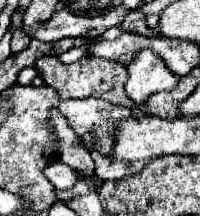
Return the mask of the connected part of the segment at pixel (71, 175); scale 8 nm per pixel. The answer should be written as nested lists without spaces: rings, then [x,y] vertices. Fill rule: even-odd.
[[[56,161],[56,163],[50,163],[46,169],[44,169],[44,175],[48,177],[48,181],[56,187],[56,189],[72,189],[78,181],[78,175],[72,167],[68,167],[66,163],[62,161]]]

